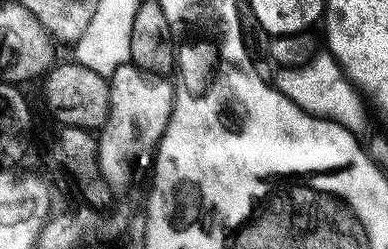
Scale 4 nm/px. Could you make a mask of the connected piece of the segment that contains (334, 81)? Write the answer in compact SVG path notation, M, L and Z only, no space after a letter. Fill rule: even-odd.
M316 52L309 60L309 64L292 70L280 69L278 73L279 75L273 78L275 89L298 104L305 113L341 124L360 140L366 139L372 133L371 118L367 115L368 103L361 97L355 85L347 79L339 62L330 52Z

